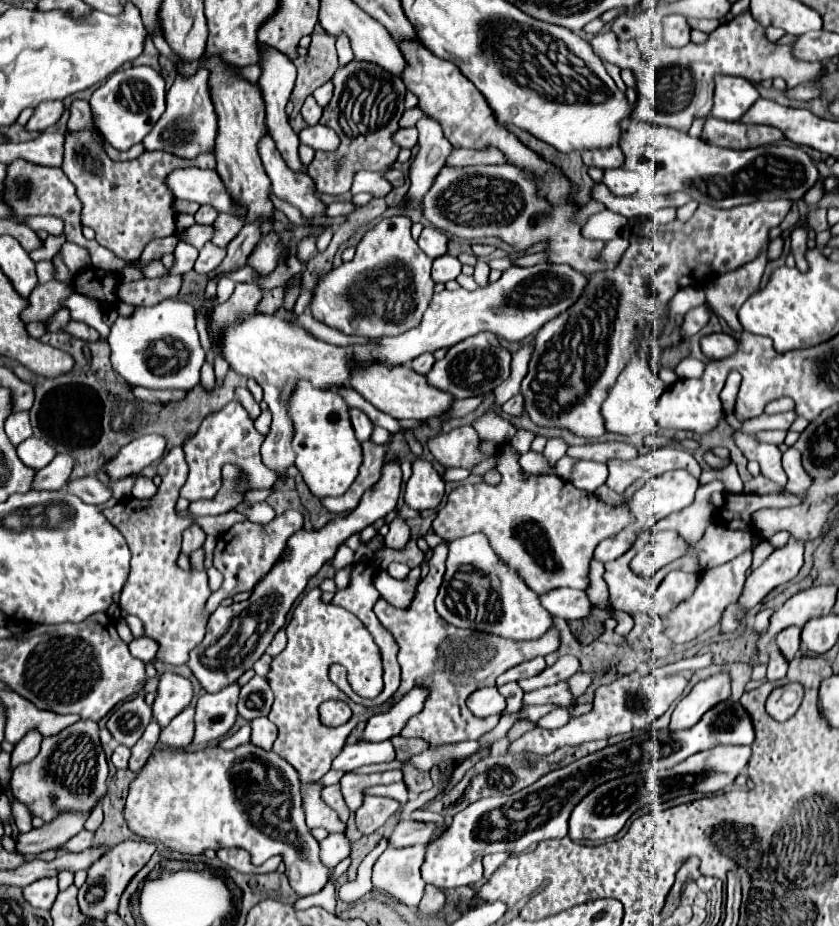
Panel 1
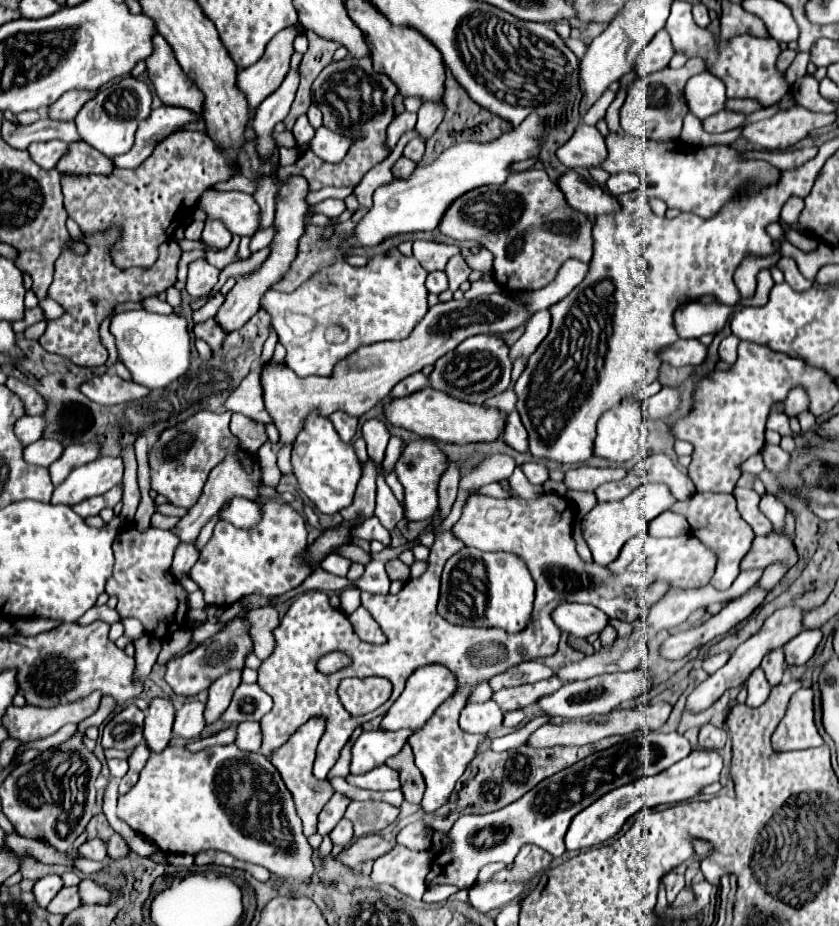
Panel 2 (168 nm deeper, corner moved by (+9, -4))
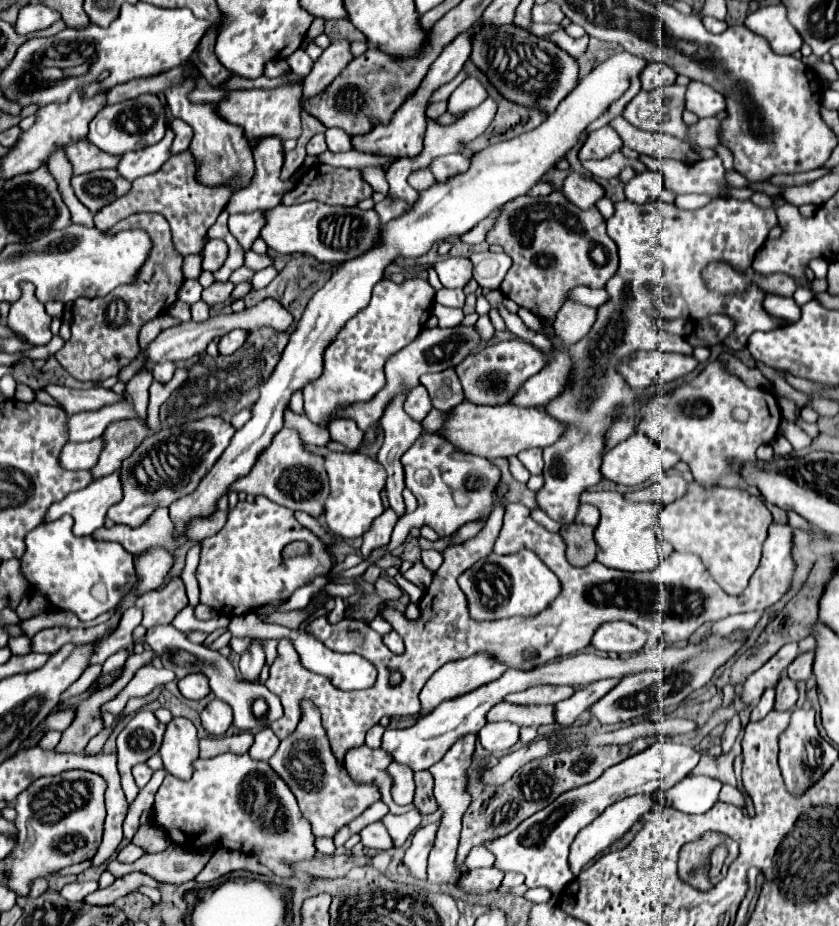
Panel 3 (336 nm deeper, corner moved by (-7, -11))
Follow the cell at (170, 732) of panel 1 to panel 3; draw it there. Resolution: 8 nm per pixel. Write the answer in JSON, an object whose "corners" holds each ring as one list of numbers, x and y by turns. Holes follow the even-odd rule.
{"corners":[[212,700,200,712,200,718,202,718,202,728,210,736,222,736,230,728,230,724,232,724,232,710,222,700]]}

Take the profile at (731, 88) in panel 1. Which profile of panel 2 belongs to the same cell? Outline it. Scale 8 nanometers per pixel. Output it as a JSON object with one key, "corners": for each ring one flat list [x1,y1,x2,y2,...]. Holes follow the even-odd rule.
{"corners":[[704,71,686,83,684,99,690,113,696,115,698,119,704,119,724,109,726,87,718,77]]}

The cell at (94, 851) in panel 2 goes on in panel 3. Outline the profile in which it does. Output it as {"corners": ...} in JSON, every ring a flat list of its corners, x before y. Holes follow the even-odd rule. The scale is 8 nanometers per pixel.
{"corners":[[128,844,128,846,124,846,124,848,118,850,118,860,120,862,134,862,140,856,144,856,144,850,138,848,138,846,134,846,134,844]]}

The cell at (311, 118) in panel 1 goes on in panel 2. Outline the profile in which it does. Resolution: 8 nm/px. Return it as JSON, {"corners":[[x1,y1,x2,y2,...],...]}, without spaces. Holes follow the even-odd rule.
{"corners":[[306,115,300,117,300,119,296,121,292,133,294,133,294,139,296,139,298,145,304,145,304,143,312,141,312,137,314,137,314,129,312,129,312,125,308,123,308,117,306,117]]}

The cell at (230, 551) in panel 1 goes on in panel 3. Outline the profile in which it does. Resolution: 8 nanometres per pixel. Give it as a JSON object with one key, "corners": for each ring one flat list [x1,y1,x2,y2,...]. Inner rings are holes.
{"corners":[[256,496,254,502,238,502,228,514,226,526,216,536,204,538,200,546,200,566,196,570,200,602,224,616,248,614,268,602,286,600,298,586,310,584,316,576,326,576,332,568,324,540,304,528,290,508,282,508,264,496],[294,540,306,540,312,546,310,556,282,562,282,548]]}

